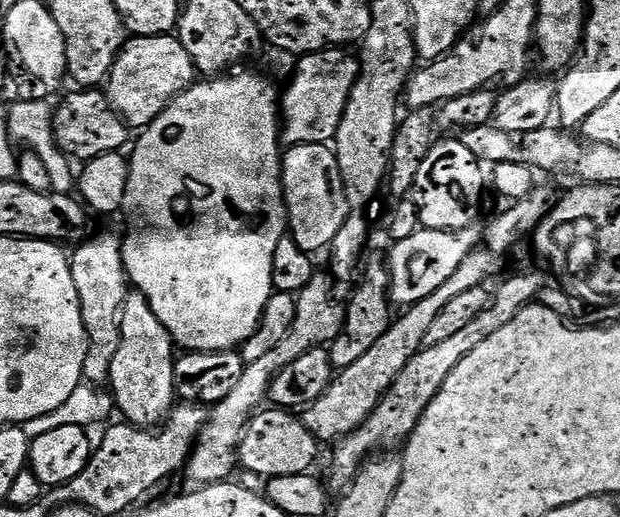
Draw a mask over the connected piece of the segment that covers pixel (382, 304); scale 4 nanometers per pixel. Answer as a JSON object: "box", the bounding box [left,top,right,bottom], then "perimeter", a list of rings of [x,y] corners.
{"box":[328,257,395,370],"perimeter":[[[384,257],[373,258],[365,268],[361,287],[350,296],[345,306],[345,323],[341,325],[341,335],[328,347],[334,367],[346,370],[355,360],[363,360],[367,352],[383,337],[395,321],[395,310],[389,296],[389,268]]]}

